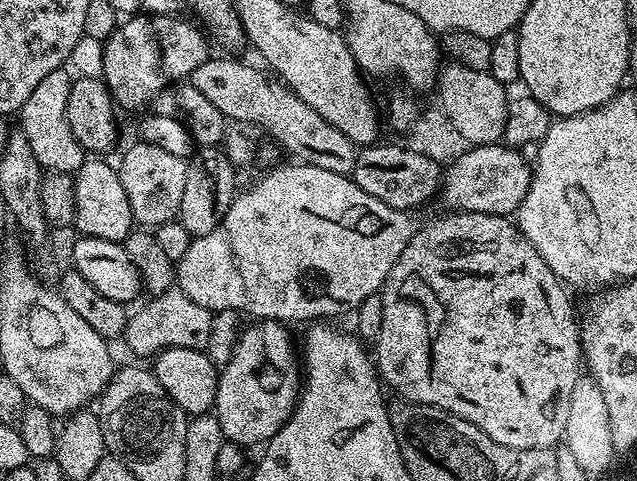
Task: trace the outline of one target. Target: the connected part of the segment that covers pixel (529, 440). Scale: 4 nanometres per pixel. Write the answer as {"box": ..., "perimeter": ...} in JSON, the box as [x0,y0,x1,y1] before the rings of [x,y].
{"box":[373,211,581,449],"perimeter":[[[451,211],[446,215],[448,217],[439,217],[415,232],[405,251],[401,251],[393,271],[389,271],[387,282],[382,287],[381,331],[378,341],[373,345],[373,357],[377,362],[377,372],[382,384],[388,390],[396,389],[399,392],[396,394],[402,400],[416,405],[432,405],[473,423],[473,427],[505,447],[550,449],[558,446],[563,441],[565,419],[569,419],[569,399],[573,395],[573,383],[581,376],[581,325],[577,317],[575,321],[575,309],[571,306],[572,294],[565,288],[564,282],[553,275],[545,259],[541,259],[533,243],[525,239],[514,220],[497,215],[458,211]]]}

